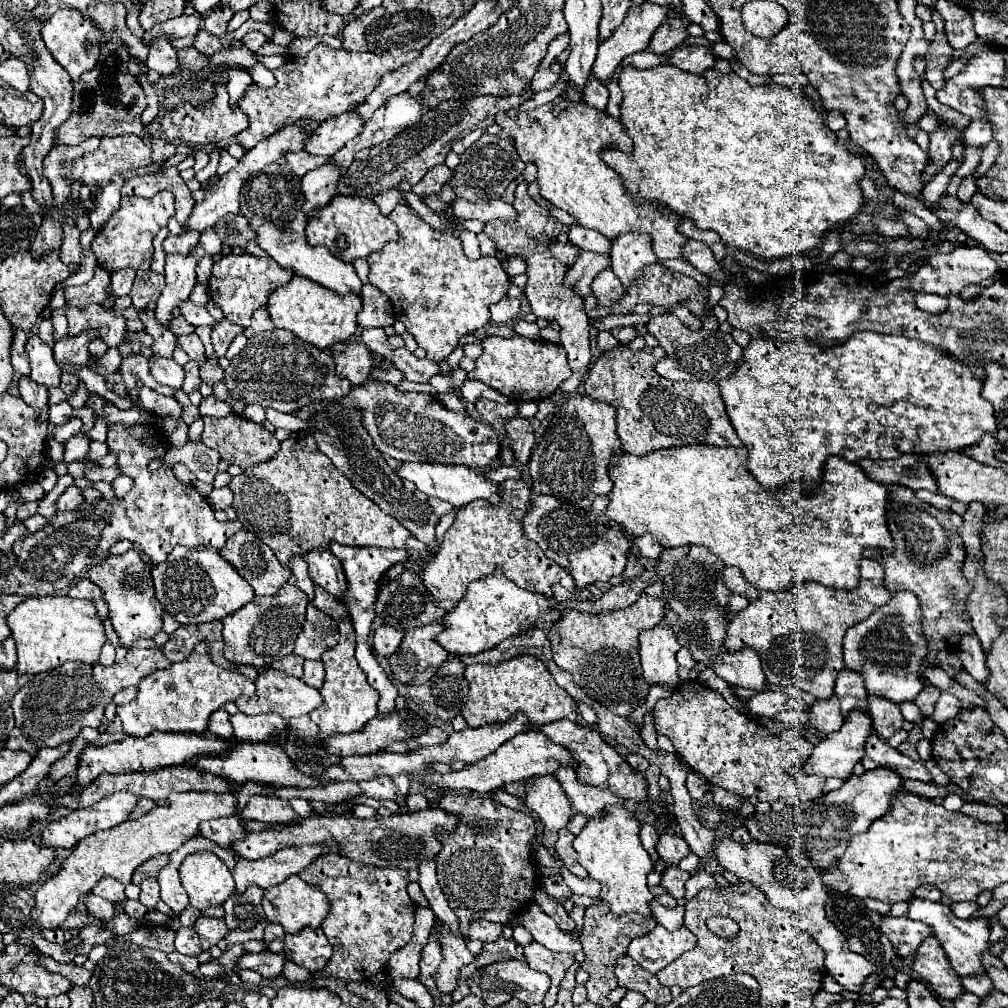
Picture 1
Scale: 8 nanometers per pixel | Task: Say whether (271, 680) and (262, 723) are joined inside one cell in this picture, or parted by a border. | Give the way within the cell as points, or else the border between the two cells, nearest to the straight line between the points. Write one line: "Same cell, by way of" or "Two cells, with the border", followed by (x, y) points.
Two cells, with the border (239, 711), (241, 711), (243, 714), (248, 714), (251, 716), (262, 713), (275, 713), (281, 716), (281, 718), (283, 718), (283, 720), (286, 721)

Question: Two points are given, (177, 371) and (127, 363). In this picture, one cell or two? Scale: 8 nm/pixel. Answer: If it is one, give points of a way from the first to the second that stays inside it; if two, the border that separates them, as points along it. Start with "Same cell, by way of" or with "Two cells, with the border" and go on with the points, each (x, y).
Two cells, with the border (149, 359), (149, 368), (151, 370), (153, 378), (155, 378), (157, 382), (165, 386), (174, 388), (176, 391)

